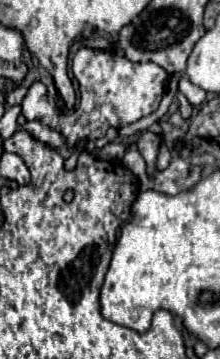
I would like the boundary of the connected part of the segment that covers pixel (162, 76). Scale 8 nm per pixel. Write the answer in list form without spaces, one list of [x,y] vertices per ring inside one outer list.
[[[87,46],[73,56],[73,76],[79,82],[79,106],[61,124],[61,134],[67,138],[67,146],[71,148],[85,138],[103,138],[111,126],[123,128],[155,112],[169,80],[169,74],[157,64],[137,64],[121,54]]]

